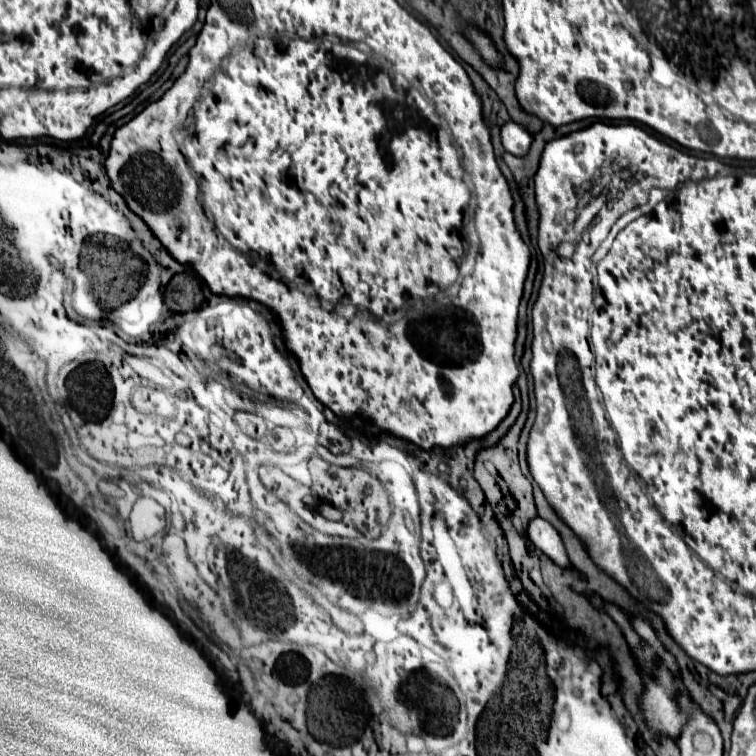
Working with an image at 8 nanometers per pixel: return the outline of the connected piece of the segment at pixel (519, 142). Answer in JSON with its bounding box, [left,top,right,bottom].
[501,121,532,155]

